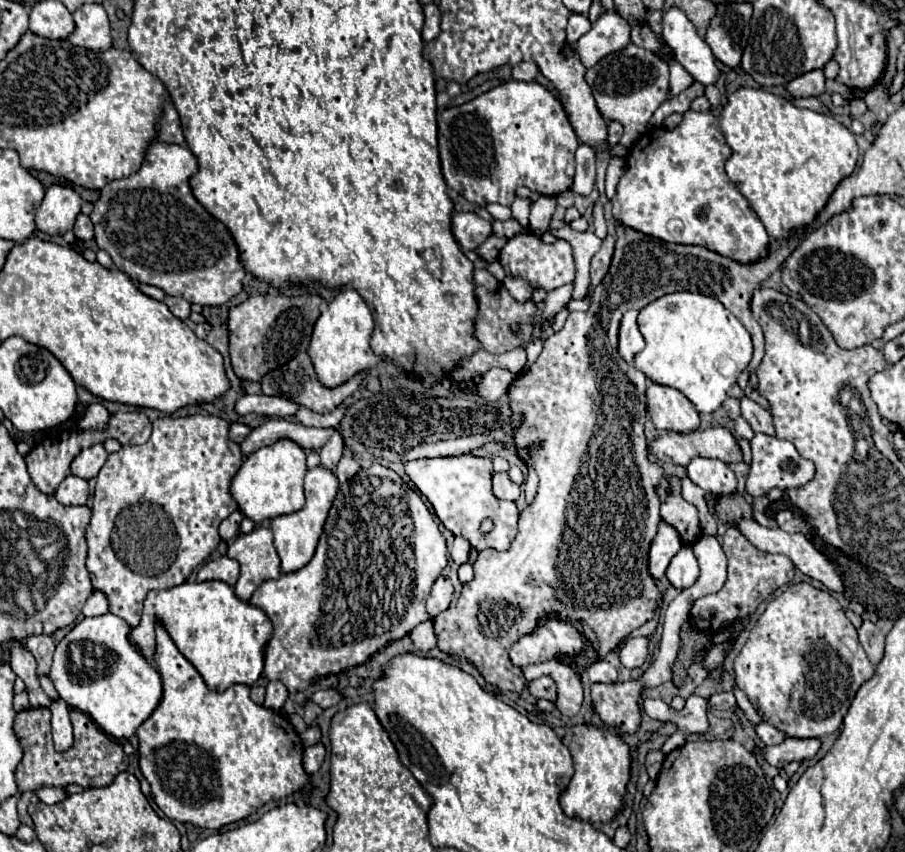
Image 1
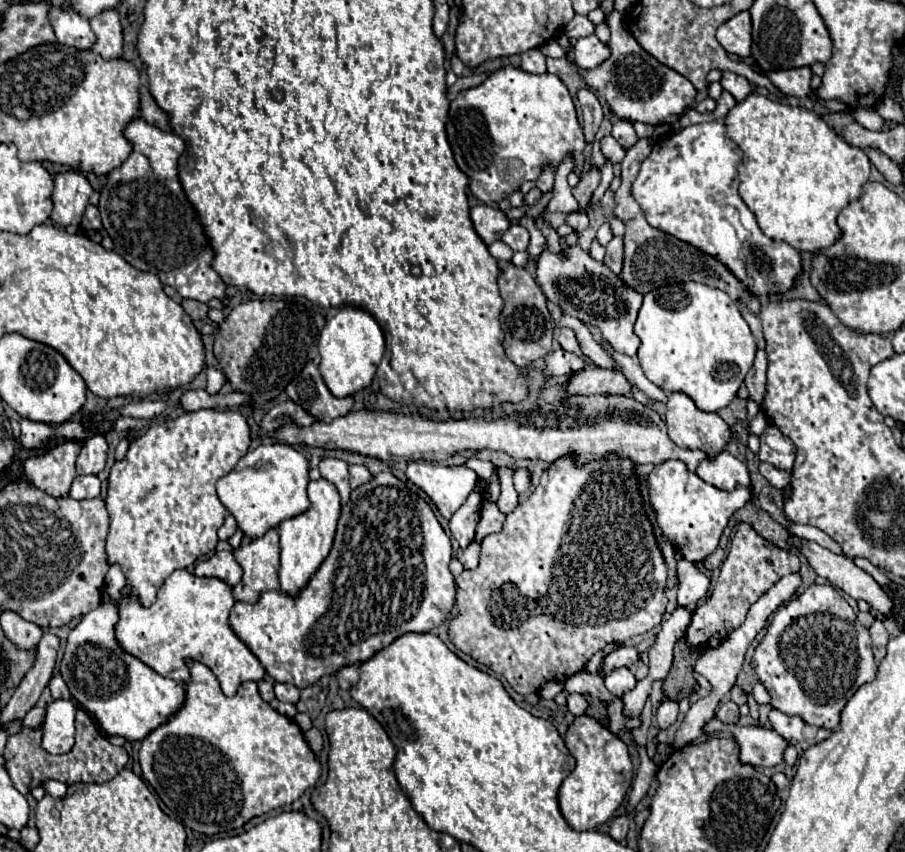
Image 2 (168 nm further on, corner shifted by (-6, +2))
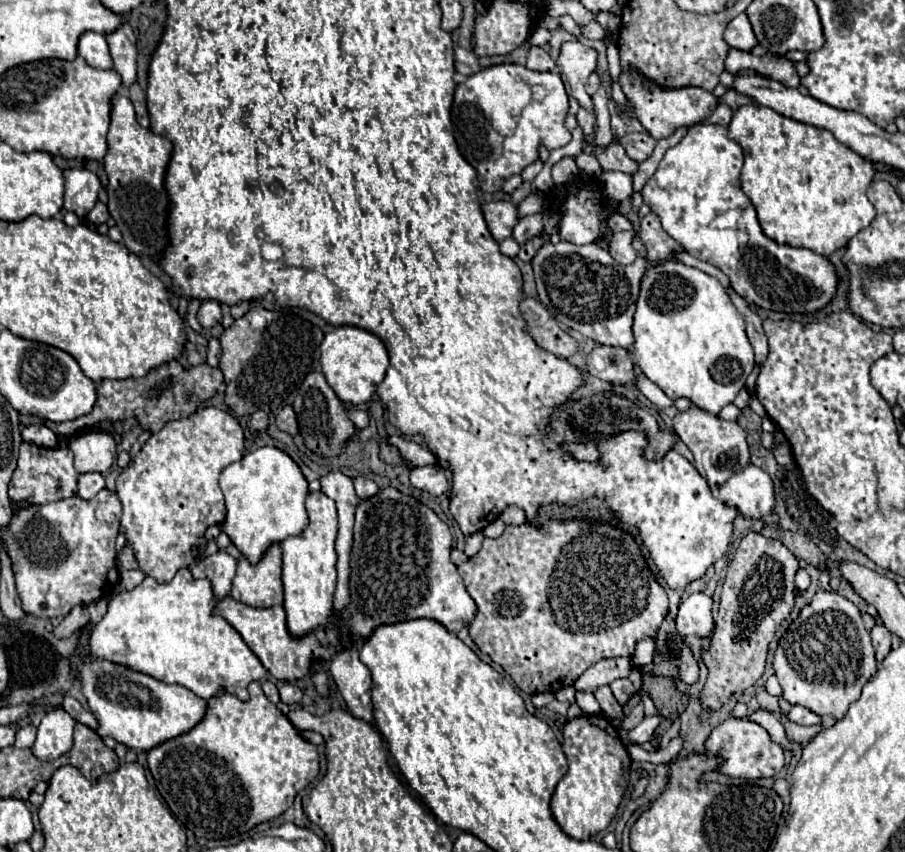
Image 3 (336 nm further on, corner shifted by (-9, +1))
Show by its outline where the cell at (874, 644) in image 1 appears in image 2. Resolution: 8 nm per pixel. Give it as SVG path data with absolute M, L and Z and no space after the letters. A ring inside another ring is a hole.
M875 619L875 623L869 627L869 633L871 633L871 639L873 639L873 653L875 653L875 661L879 663L879 661L885 657L885 647L887 647L889 635L887 635L885 625L883 625L879 619Z

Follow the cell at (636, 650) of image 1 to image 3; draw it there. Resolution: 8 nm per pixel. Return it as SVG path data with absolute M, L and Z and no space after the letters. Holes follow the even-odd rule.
M614 658L614 660L600 660L594 666L590 666L576 682L576 690L584 692L596 692L596 688L604 684L612 684L618 678L628 678L632 670L632 660L630 658Z

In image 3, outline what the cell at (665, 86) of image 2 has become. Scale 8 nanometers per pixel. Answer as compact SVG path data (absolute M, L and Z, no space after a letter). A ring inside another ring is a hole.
M636 72L620 74L620 84L622 84L622 90L624 90L626 98L636 108L636 118L646 128L646 132L652 134L652 138L656 138L656 140L672 136L682 126L688 128L688 126L694 126L698 122L704 122L712 114L710 106L714 104L714 108L716 108L716 104L718 104L718 98L712 92L704 90L704 88L664 90L664 88L656 86L654 82L648 82L648 78L644 78L644 76L636 74Z

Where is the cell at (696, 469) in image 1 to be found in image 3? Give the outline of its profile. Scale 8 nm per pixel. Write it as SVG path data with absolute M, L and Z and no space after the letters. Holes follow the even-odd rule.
M750 464L718 488L718 498L736 508L744 518L754 520L774 510L774 484L768 472Z

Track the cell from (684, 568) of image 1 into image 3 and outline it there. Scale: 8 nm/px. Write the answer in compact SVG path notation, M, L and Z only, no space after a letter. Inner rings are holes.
M704 592L690 594L682 604L676 618L676 632L694 638L712 638L712 598Z

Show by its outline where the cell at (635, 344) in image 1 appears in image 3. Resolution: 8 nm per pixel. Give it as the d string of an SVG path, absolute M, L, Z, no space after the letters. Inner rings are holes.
M634 236L632 246L636 248L638 258L628 266L620 266L610 252L594 242L584 246L570 242L546 242L532 258L540 302L560 324L582 332L598 344L630 348L634 342L632 318L636 310L636 294L640 290L640 278L648 266L644 242Z

